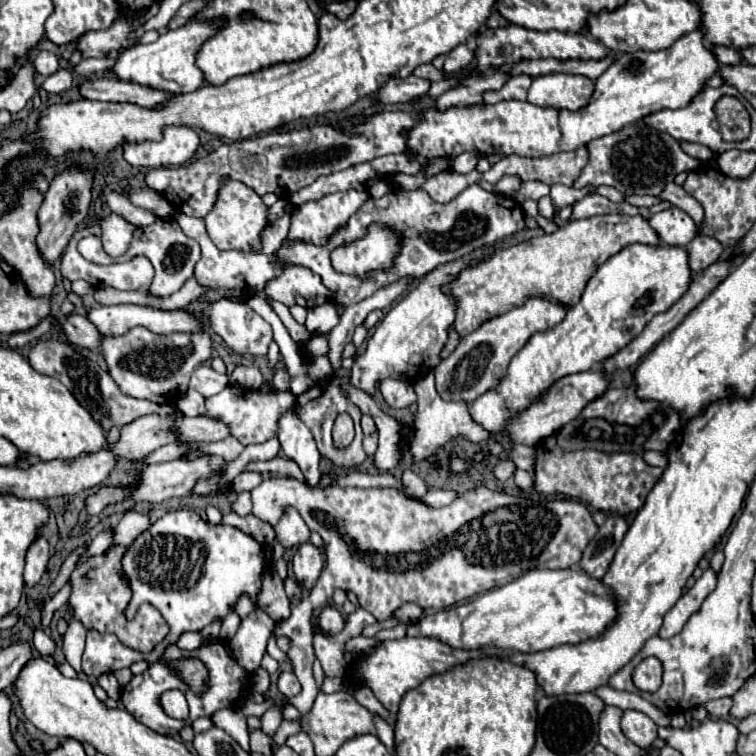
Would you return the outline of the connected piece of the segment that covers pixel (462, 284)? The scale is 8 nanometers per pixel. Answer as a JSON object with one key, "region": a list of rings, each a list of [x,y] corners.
{"region":[[[607,214],[573,220],[553,234],[545,234],[517,246],[497,250],[497,254],[473,268],[463,270],[455,282],[445,286],[445,290],[457,298],[457,318],[453,328],[461,336],[471,334],[485,320],[501,316],[521,306],[529,298],[547,298],[557,300],[563,306],[573,306],[579,302],[579,296],[587,280],[595,274],[597,266],[635,242],[659,246],[661,238],[651,228],[649,220],[641,218],[641,214]]]}

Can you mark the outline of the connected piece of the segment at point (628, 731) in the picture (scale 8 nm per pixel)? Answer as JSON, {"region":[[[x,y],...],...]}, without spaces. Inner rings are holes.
{"region":[[[625,710],[623,712],[621,730],[639,748],[651,746],[651,742],[657,738],[657,726],[655,726],[655,722],[647,714],[637,712],[637,710]]]}

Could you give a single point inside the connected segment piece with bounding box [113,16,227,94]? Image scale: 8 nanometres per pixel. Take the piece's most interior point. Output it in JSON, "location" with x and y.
{"location":[169,64]}

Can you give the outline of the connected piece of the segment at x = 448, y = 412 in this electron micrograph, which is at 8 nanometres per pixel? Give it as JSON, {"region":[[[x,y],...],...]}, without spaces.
{"region":[[[429,370],[429,374],[425,374],[425,378],[417,380],[417,384],[423,384],[423,392],[417,392],[419,410],[417,410],[417,420],[415,420],[415,432],[409,438],[411,454],[413,454],[415,462],[431,456],[439,446],[443,446],[453,436],[463,436],[463,438],[467,438],[473,444],[485,442],[489,438],[489,434],[479,424],[475,424],[471,420],[465,402],[445,402],[445,400],[441,400],[441,396],[435,390],[433,370]]]}

